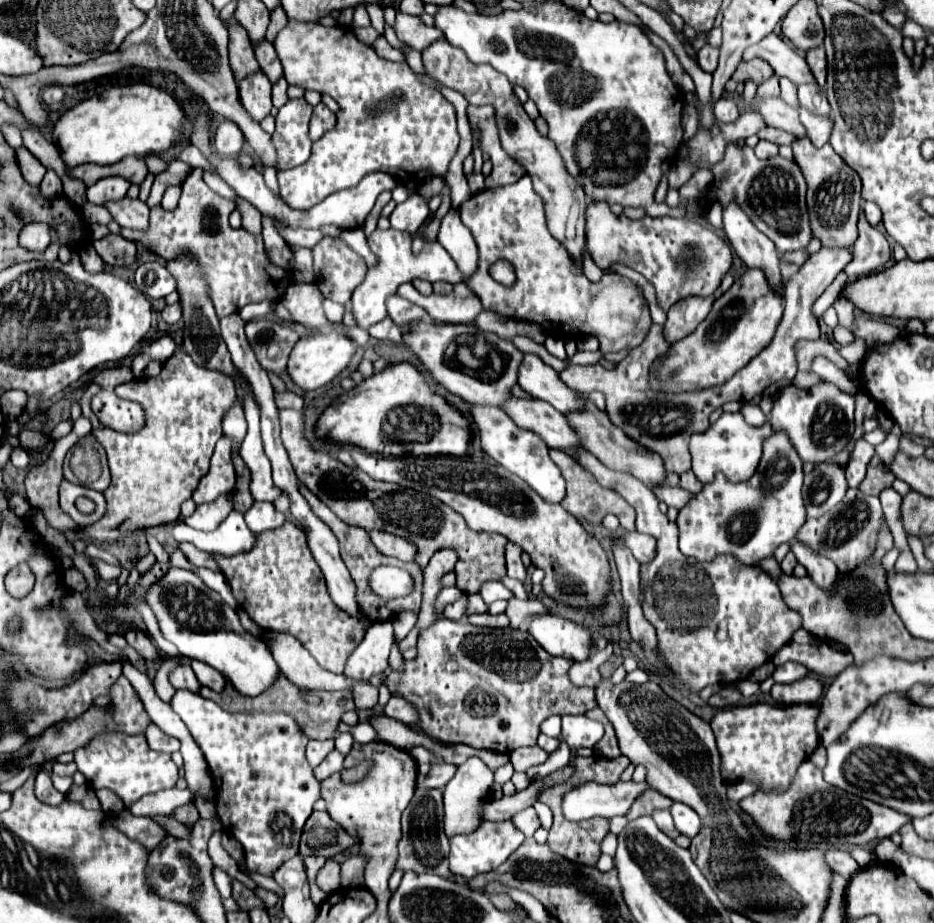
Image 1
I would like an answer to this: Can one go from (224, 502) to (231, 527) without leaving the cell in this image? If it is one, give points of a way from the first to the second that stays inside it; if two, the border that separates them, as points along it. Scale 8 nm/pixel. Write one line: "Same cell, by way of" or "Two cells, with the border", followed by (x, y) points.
Two cells, with the border (182, 520), (193, 529), (213, 532), (225, 521), (226, 516), (229, 516), (229, 513), (234, 510)

